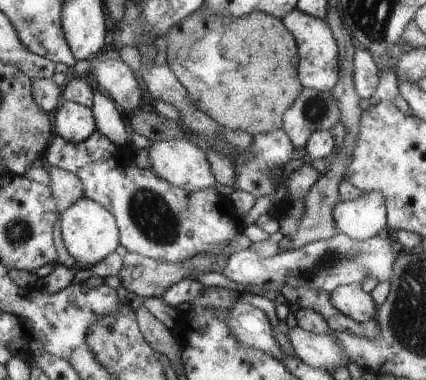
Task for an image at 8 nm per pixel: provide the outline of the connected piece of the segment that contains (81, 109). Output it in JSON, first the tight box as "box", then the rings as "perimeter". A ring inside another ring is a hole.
{"box":[53,100,97,142],"perimeter":[[[62,100],[54,112],[53,132],[68,142],[82,142],[97,129],[93,110],[77,102]]]}

